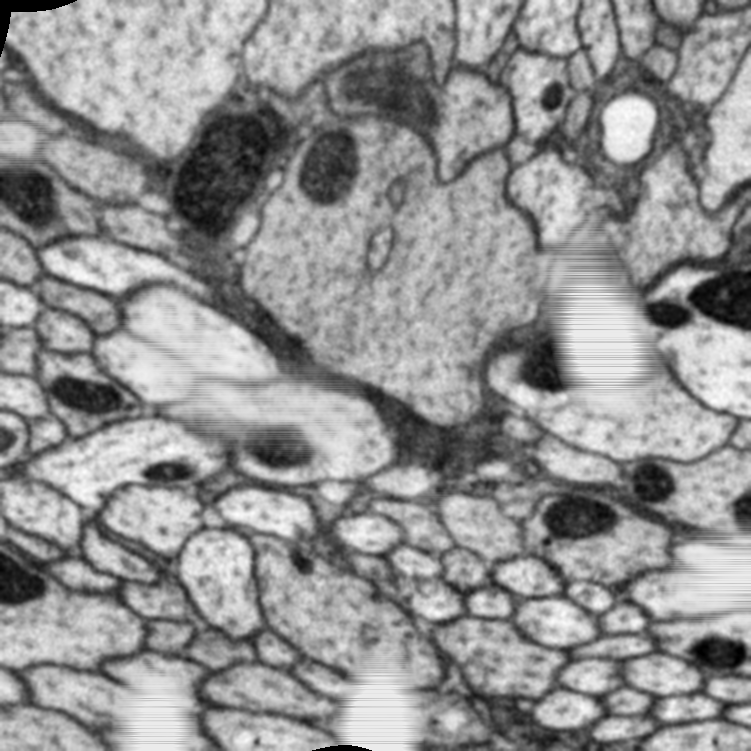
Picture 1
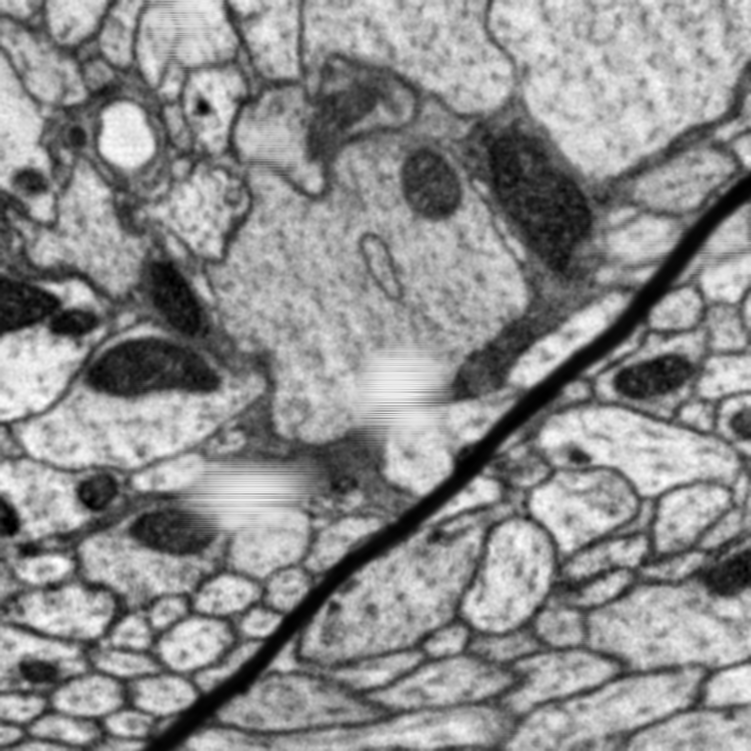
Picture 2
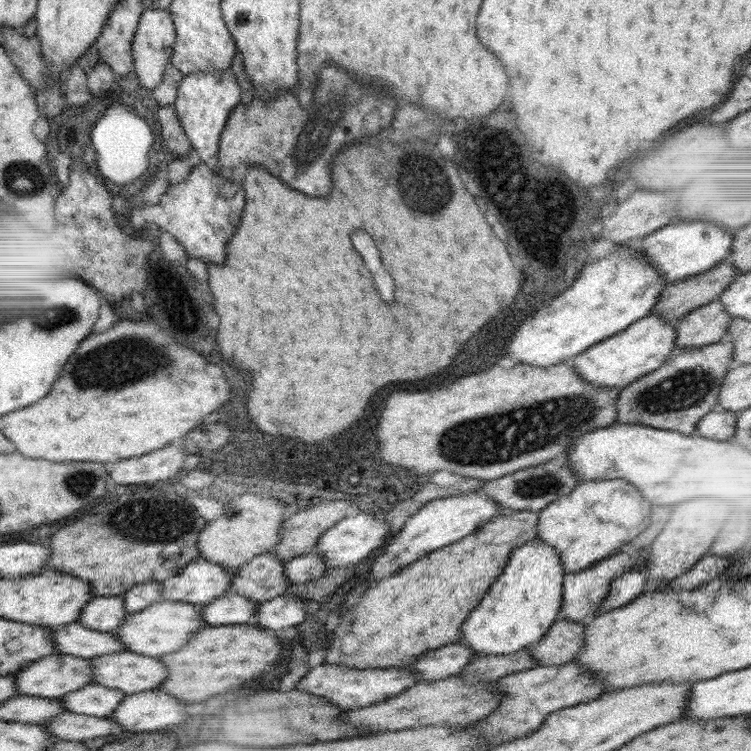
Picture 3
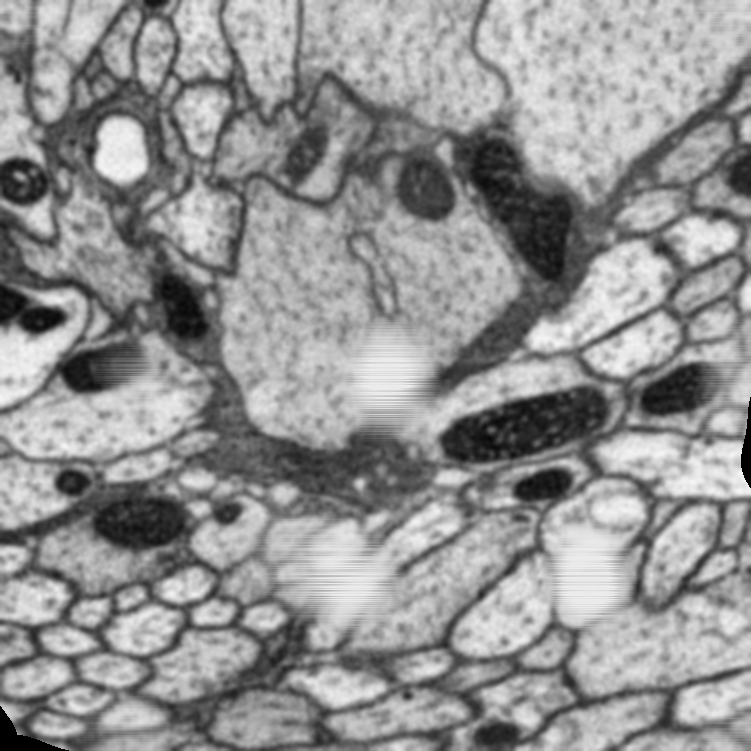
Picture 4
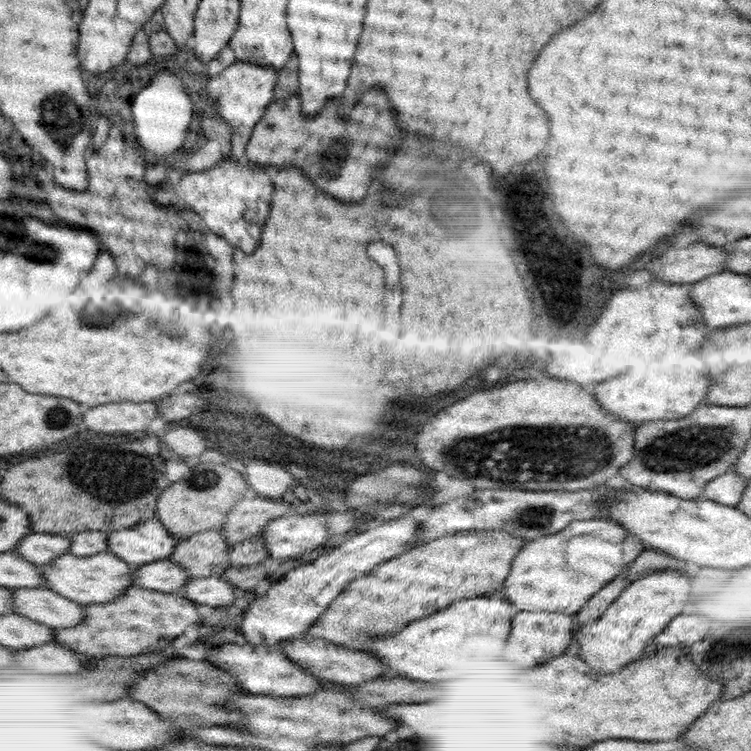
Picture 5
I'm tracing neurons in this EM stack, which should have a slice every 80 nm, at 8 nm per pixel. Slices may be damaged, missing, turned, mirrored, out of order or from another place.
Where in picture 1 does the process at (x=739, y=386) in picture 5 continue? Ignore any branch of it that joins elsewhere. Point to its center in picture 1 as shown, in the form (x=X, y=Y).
(x=64, y=333)

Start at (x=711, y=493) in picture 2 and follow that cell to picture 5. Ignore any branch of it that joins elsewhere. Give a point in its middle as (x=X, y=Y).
(x=646, y=606)

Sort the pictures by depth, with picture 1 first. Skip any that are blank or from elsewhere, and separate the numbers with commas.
1, 2, 3, 4, 5

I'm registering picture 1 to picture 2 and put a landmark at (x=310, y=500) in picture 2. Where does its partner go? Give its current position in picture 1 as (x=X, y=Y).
(x=453, y=487)

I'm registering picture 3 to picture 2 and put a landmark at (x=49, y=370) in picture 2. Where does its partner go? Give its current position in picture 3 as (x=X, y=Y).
(x=44, y=365)

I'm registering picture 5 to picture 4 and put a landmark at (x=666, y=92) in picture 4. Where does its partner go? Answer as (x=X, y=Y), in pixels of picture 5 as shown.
(x=710, y=155)

